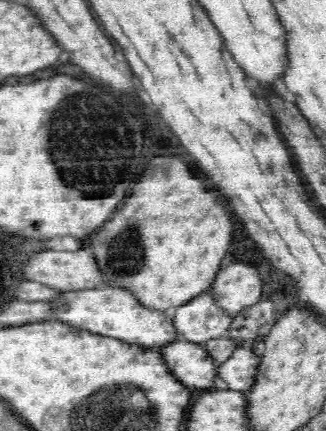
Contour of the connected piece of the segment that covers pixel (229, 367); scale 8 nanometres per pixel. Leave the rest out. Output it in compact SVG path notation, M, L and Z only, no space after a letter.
M251 346L234 348L232 355L215 369L215 377L224 381L230 391L248 391L258 367L256 357Z

